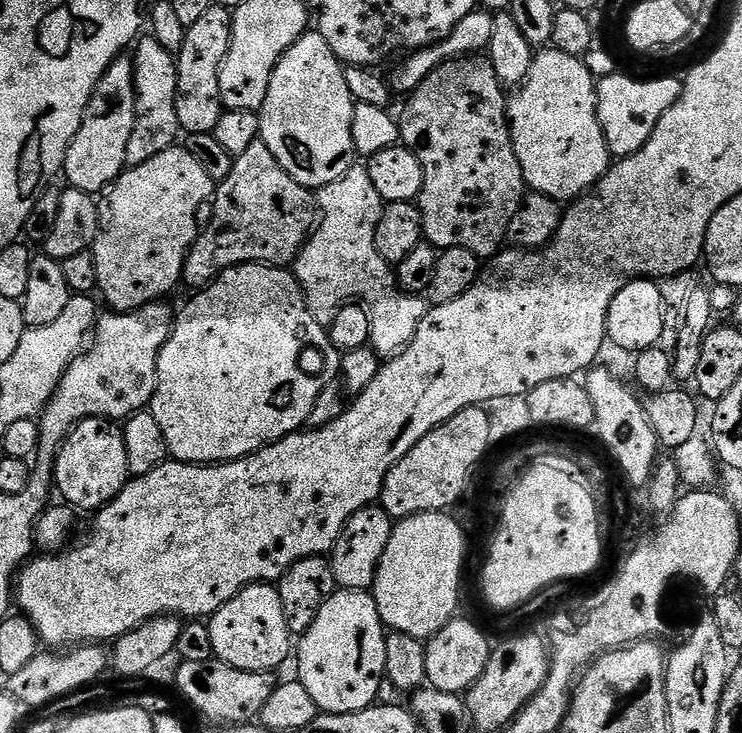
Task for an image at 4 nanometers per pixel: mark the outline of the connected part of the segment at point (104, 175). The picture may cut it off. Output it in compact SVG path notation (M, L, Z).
M121 54L117 60L109 66L106 70L106 74L102 74L102 78L98 82L98 86L94 90L94 94L90 98L90 102L86 106L84 111L84 117L82 118L82 126L78 130L78 134L74 134L74 142L70 142L70 150L66 150L66 158L64 159L64 166L62 169L63 179L68 179L67 183L71 187L82 190L83 192L91 192L93 194L100 194L111 186L116 179L119 178L120 173L125 171L126 168L126 146L130 142L130 134L134 134L134 122L136 121L136 65L133 57L128 54Z

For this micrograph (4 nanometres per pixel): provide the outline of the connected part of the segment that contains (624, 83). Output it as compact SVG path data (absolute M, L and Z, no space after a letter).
M617 74L607 76L596 85L596 105L598 106L598 122L602 126L602 134L606 138L606 146L613 157L633 156L654 134L654 126L658 126L658 118L674 106L680 97L681 81L672 76L660 76L657 80L635 80L632 76Z

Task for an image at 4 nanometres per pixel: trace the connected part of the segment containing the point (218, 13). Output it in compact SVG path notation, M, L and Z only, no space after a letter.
M213 6L206 10L204 17L188 28L186 42L182 42L182 50L176 56L176 109L178 122L185 133L215 133L218 118L226 111L220 100L220 71L226 54L231 49L232 12L223 6Z

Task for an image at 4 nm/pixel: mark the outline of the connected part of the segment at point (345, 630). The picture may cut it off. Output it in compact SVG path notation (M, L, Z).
M337 590L318 610L318 618L299 637L294 661L300 683L310 690L310 698L321 713L346 714L377 703L376 695L386 684L385 635L371 591Z

